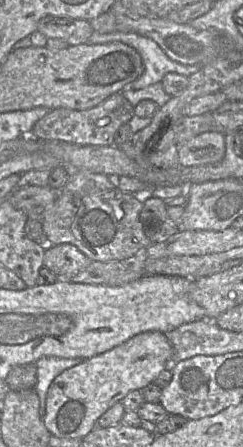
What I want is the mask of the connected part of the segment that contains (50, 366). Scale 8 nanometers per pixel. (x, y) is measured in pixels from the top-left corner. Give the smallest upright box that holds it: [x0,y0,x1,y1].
[33,356,88,413]

